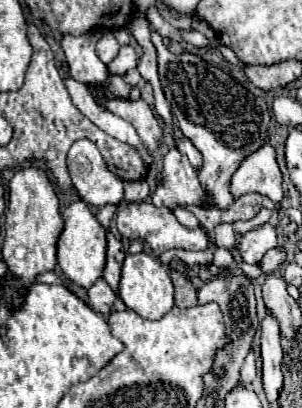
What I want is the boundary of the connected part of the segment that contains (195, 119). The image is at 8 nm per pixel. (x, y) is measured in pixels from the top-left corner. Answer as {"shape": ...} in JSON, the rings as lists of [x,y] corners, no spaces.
{"shape":[[[152,27],[152,43],[158,51],[158,73],[172,107],[172,115],[178,119],[180,131],[202,153],[204,165],[200,169],[200,183],[208,195],[212,195],[218,209],[230,207],[230,177],[238,165],[262,147],[268,139],[270,113],[262,97],[252,95],[238,81],[234,81],[222,69],[206,63],[198,55],[170,53],[162,37]]]}

